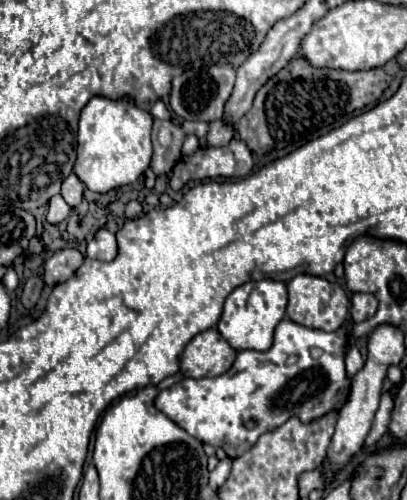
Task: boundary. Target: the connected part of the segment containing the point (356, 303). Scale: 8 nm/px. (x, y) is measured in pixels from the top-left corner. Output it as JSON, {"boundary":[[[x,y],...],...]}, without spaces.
{"boundary":[[[354,294],[352,296],[350,314],[352,314],[354,322],[364,322],[364,320],[372,318],[376,308],[378,308],[378,300],[374,294]]]}

